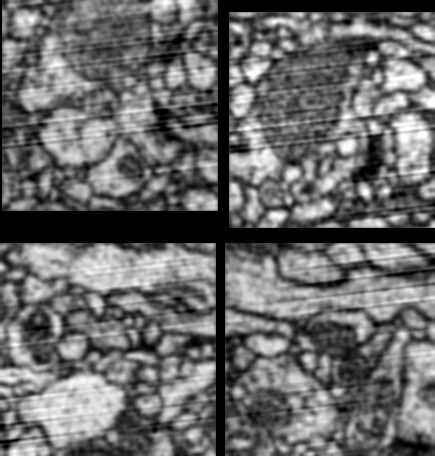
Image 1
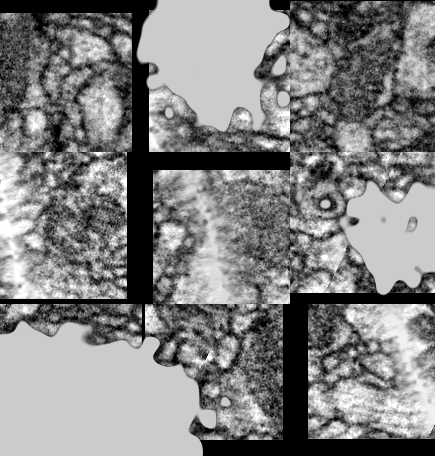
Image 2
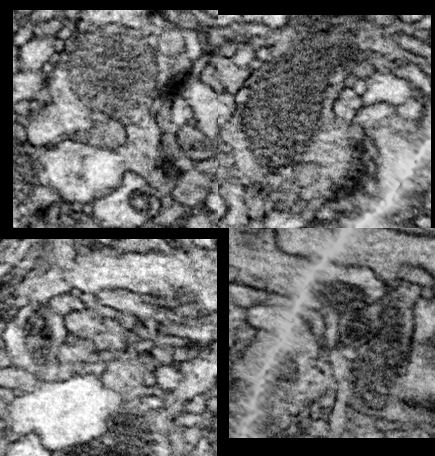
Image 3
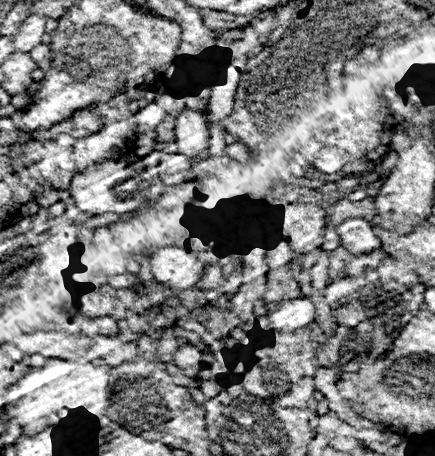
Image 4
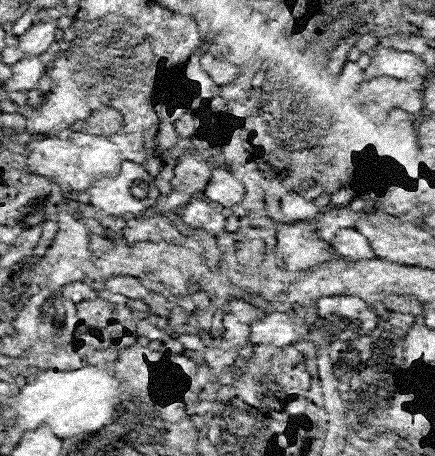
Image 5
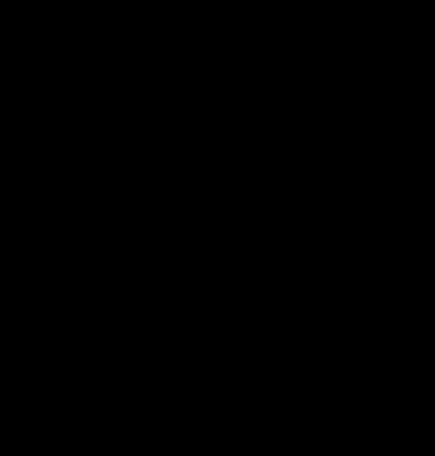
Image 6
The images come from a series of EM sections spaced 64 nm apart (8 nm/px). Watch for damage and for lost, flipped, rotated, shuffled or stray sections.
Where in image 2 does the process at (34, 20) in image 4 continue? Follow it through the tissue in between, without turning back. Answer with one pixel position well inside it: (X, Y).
(170, 238)

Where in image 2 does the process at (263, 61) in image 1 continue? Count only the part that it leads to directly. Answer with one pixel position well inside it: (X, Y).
(240, 323)

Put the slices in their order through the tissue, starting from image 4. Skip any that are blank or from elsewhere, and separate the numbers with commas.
4, 5, 3, 1, 2

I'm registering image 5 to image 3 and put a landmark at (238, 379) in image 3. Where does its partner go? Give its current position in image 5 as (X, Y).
(237, 396)

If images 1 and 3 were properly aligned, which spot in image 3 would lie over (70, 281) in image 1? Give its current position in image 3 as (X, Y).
(67, 283)

